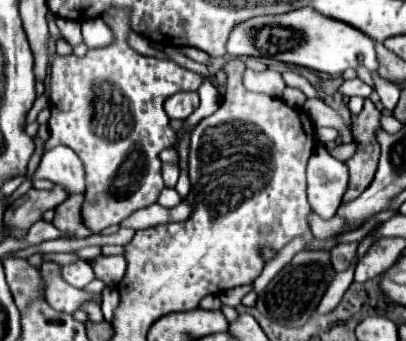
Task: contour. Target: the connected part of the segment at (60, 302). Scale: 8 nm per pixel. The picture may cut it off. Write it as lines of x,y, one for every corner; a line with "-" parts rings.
44,263
42,275
46,277
46,301
56,309
64,313
74,313
86,303
100,303
100,293
88,293
84,289
74,289
60,277
60,265
56,263

